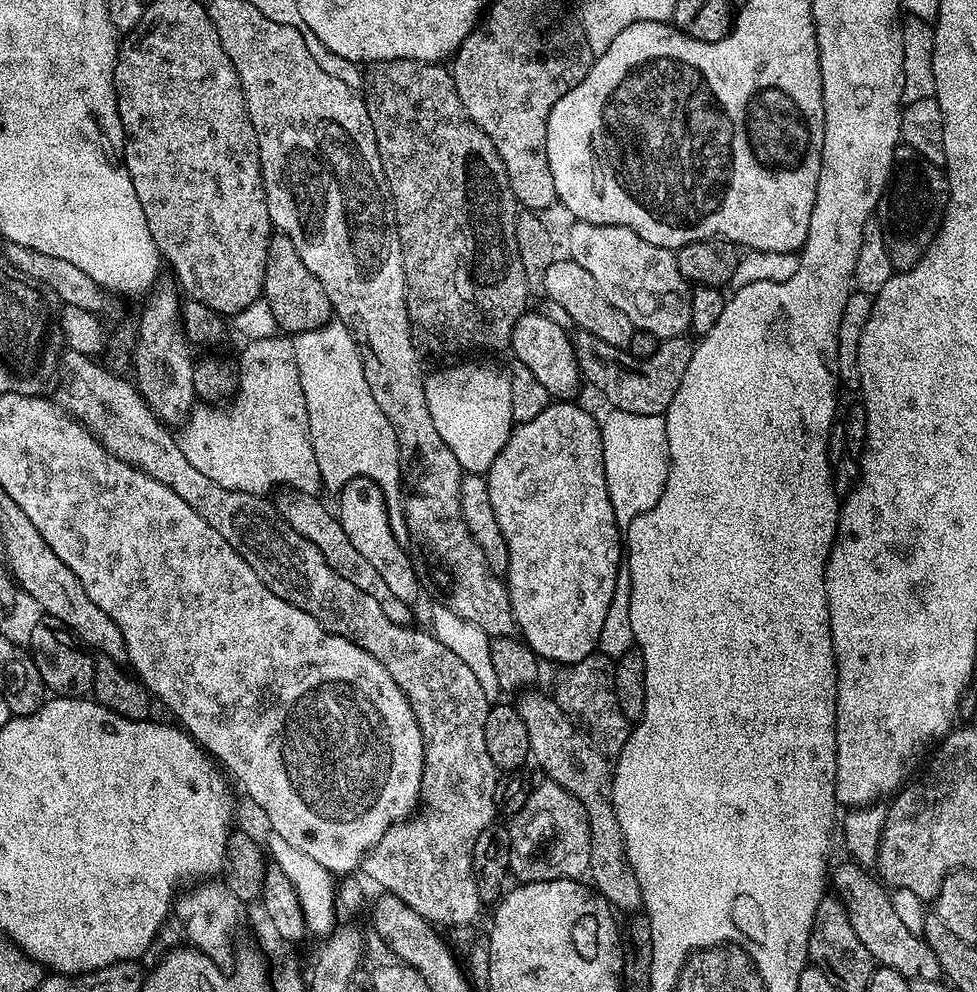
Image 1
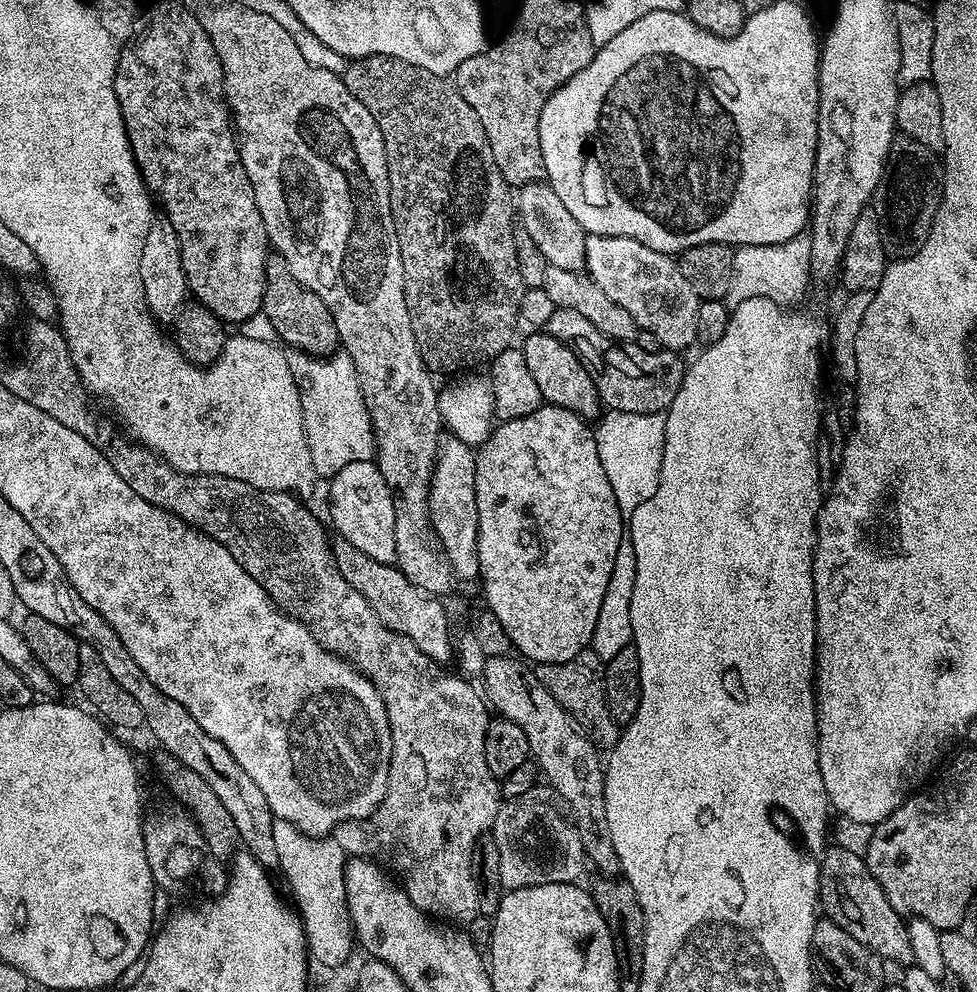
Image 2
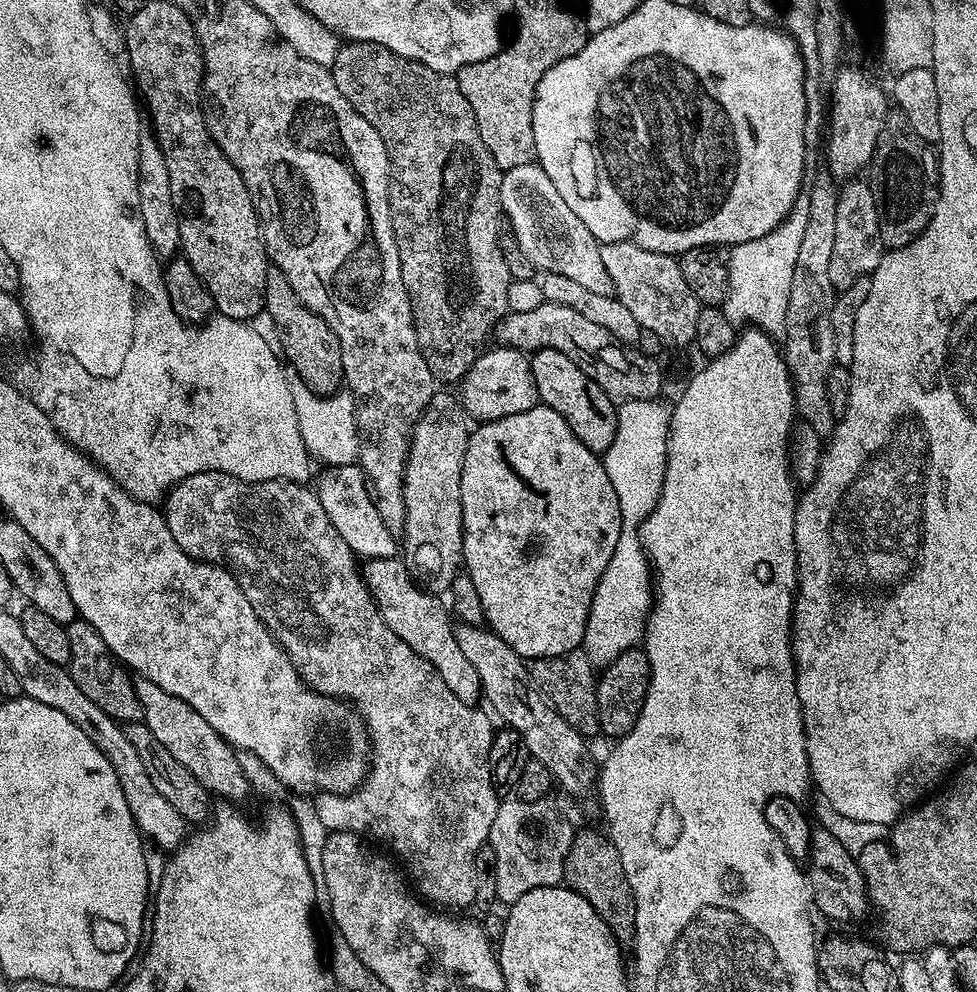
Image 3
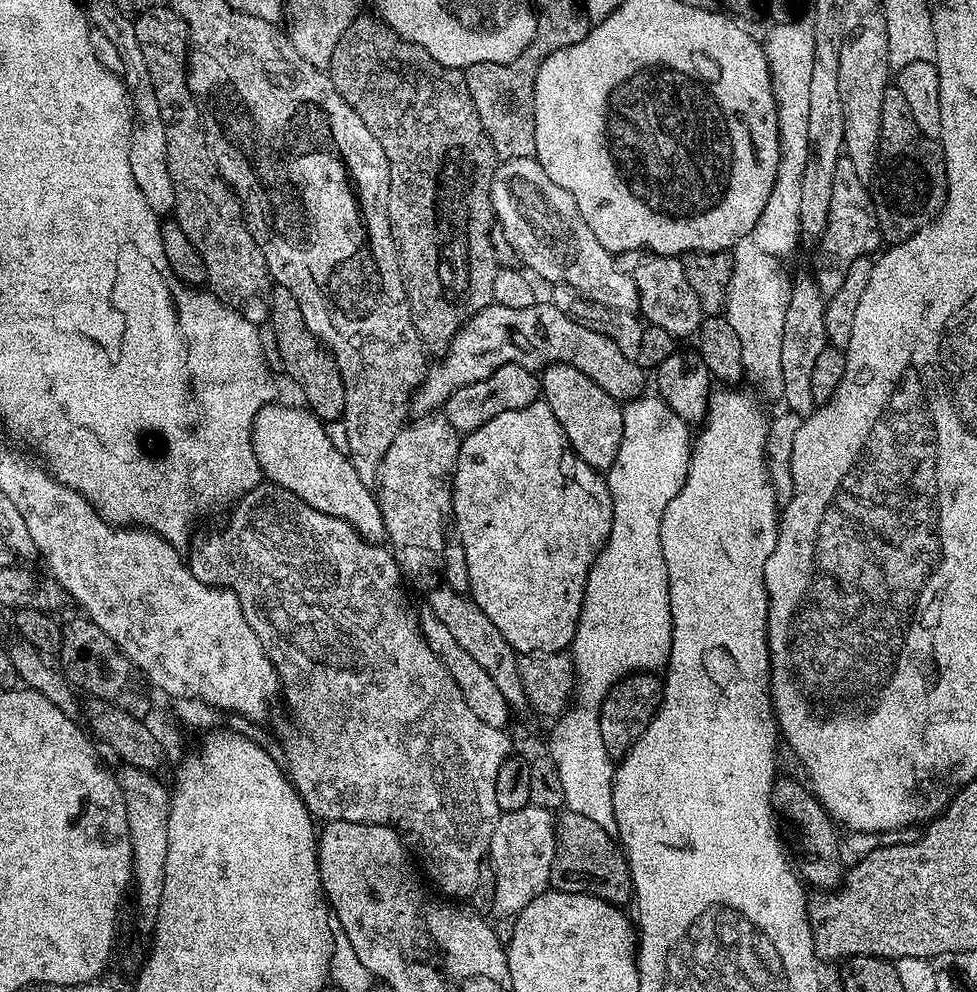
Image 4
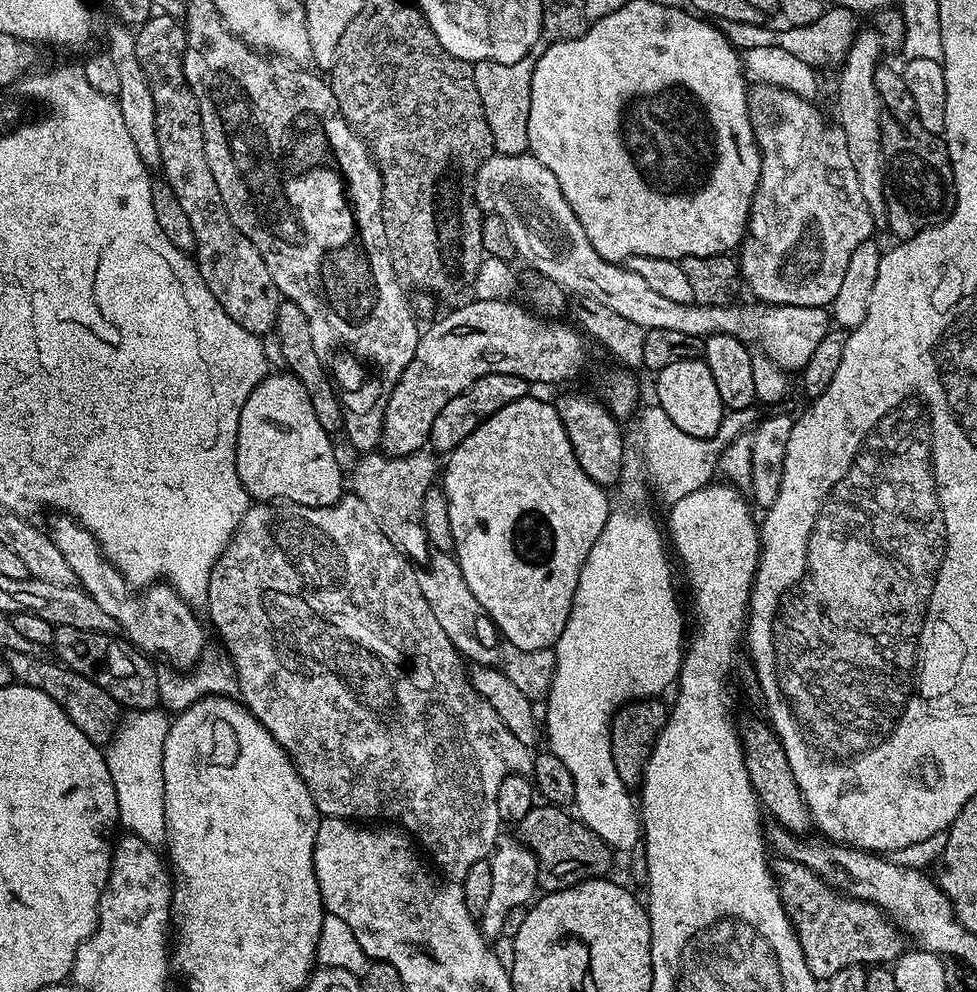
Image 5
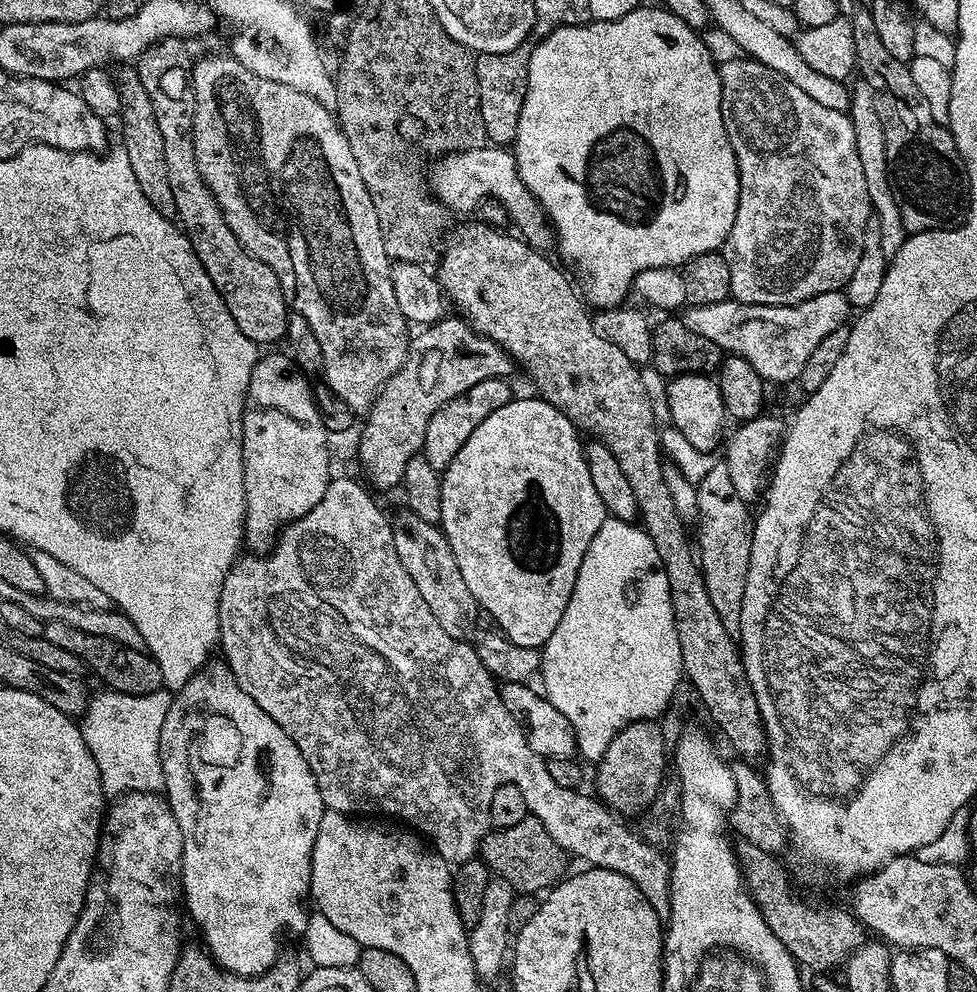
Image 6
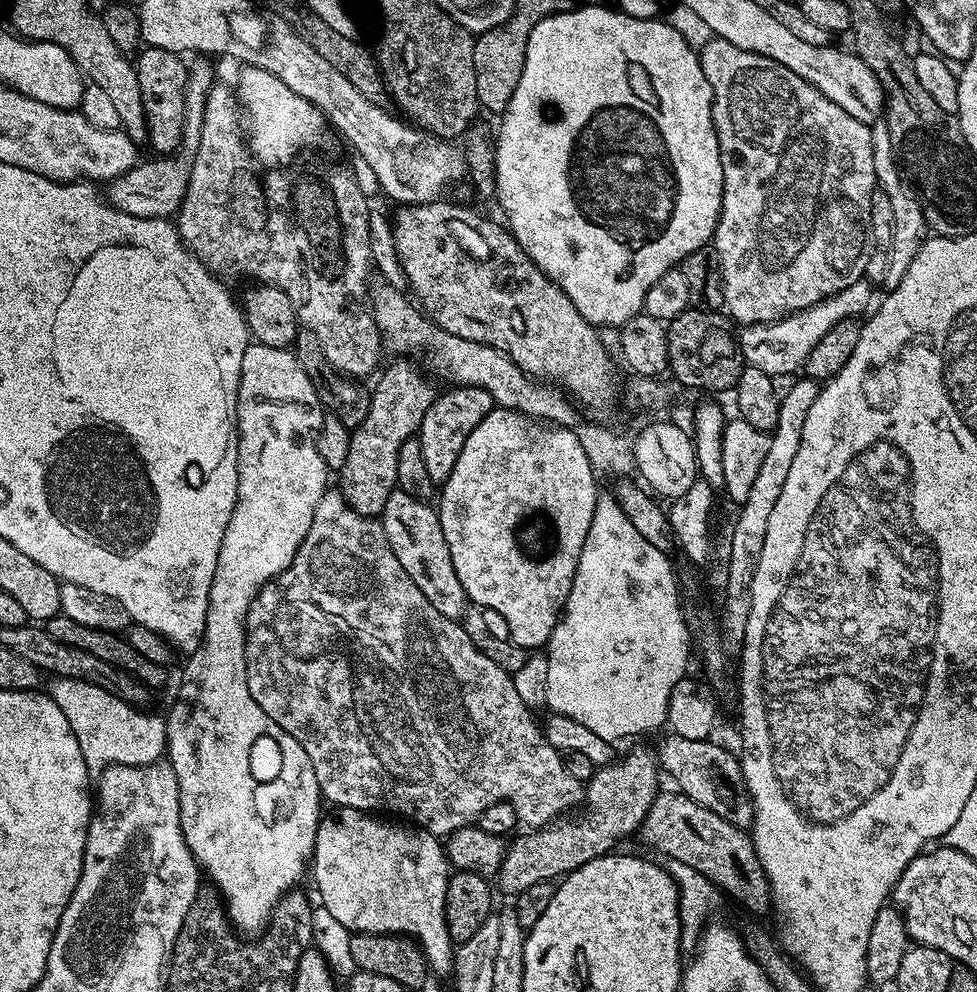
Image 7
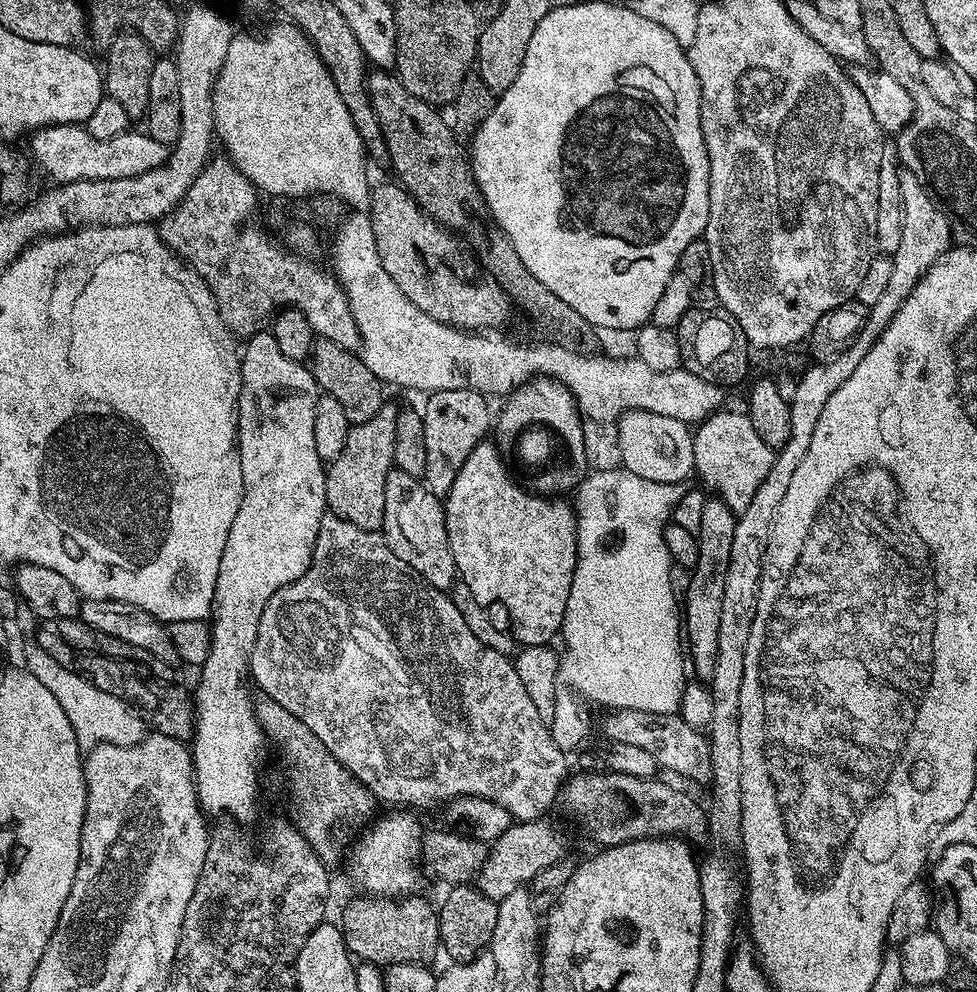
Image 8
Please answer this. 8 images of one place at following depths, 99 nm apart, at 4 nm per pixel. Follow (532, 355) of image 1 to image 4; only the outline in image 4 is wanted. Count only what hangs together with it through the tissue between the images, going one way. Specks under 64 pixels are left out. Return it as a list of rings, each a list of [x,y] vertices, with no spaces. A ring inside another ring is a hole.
[[[552,364],[538,376],[543,403],[554,410],[558,426],[566,434],[570,446],[586,462],[586,466],[597,470],[607,470],[618,458],[618,446],[622,442],[623,407],[602,390],[582,370],[574,370],[572,364]]]

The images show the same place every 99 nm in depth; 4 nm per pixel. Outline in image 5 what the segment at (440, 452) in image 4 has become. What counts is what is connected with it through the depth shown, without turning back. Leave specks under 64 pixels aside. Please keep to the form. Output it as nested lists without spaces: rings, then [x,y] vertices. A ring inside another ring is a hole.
[[[372,450],[361,456],[364,457],[352,468],[352,476],[350,472],[351,491],[359,500],[366,502],[366,510],[370,510],[370,514],[374,514],[374,522],[378,522],[382,534],[386,534],[386,538],[390,538],[390,542],[394,542],[394,546],[401,554],[407,556],[413,565],[427,565],[430,545],[426,530],[422,526],[422,498],[426,498],[426,494],[437,483],[438,464],[436,468],[435,460],[437,457],[428,450],[412,452],[409,456],[389,456]]]

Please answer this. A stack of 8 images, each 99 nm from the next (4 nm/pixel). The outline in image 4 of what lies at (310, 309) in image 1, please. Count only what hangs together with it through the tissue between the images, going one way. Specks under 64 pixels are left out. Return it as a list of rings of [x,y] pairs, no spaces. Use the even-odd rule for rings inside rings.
[[[276,284],[273,287],[267,323],[272,324],[278,340],[276,356],[284,363],[285,374],[300,387],[305,400],[303,403],[308,411],[314,413],[321,422],[339,421],[346,410],[346,390],[342,374],[331,352],[312,333],[310,326],[306,326],[306,318],[302,318],[302,306],[298,306],[298,298],[294,298],[294,294],[286,290],[286,286]]]

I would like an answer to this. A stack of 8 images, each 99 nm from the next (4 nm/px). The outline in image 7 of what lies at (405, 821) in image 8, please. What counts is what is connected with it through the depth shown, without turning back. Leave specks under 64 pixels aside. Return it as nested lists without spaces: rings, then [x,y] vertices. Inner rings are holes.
[[[340,808],[321,819],[316,831],[316,850],[310,864],[310,876],[316,879],[320,891],[319,903],[352,934],[383,936],[403,934],[420,945],[424,959],[433,973],[451,973],[454,941],[446,926],[446,886],[450,865],[441,837],[430,834],[425,828],[408,822],[391,824],[391,819],[376,814],[359,812],[357,808]]]

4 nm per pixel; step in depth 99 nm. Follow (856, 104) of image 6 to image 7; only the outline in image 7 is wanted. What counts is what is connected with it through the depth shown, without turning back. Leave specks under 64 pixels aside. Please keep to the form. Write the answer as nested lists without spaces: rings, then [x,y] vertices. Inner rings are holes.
[[[877,122],[871,125],[871,129],[874,146],[874,174],[878,181],[878,188],[886,194],[886,198],[890,198],[890,206],[894,208],[894,238],[888,250],[888,269],[882,281],[883,287],[886,286],[885,289],[891,290],[898,286],[898,282],[902,282],[910,262],[914,262],[914,254],[918,254],[921,244],[926,239],[926,225],[919,199],[898,167],[896,151],[890,142],[890,130],[887,123]]]

